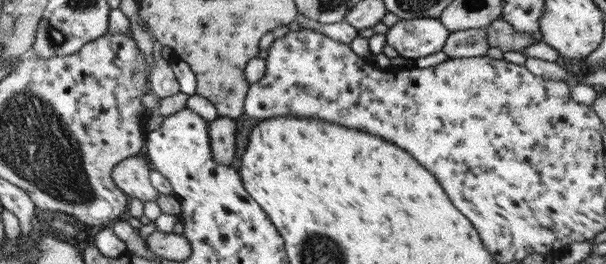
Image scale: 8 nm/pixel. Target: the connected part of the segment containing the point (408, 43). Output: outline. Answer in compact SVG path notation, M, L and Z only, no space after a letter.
M435 18L400 20L385 34L387 45L414 61L441 51L449 36L450 31Z

